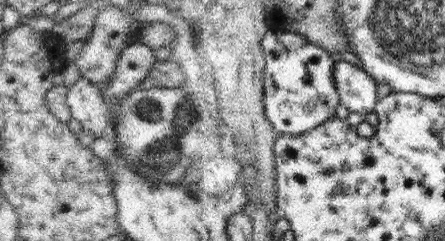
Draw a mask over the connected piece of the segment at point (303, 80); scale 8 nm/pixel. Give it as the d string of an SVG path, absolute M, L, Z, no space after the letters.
M271 28L263 44L267 59L264 103L280 134L301 136L335 118L342 94L336 81L336 62L328 50L313 44L303 33L278 28Z

